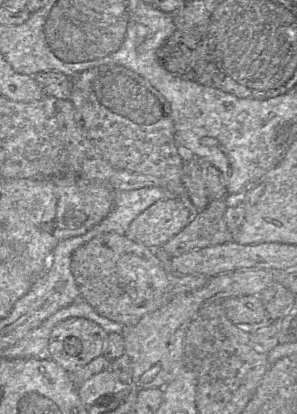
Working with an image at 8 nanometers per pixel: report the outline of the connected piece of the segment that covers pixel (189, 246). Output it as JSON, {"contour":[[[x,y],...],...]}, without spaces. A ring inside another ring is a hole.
{"contour":[[[211,200],[202,211],[195,211],[188,225],[166,242],[162,249],[169,256],[223,244],[233,240],[225,222],[227,202]]]}

